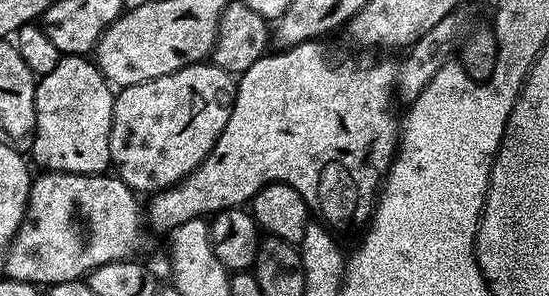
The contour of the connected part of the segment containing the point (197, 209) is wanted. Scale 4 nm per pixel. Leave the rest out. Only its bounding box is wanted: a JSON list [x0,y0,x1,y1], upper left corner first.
[149,41,400,233]

